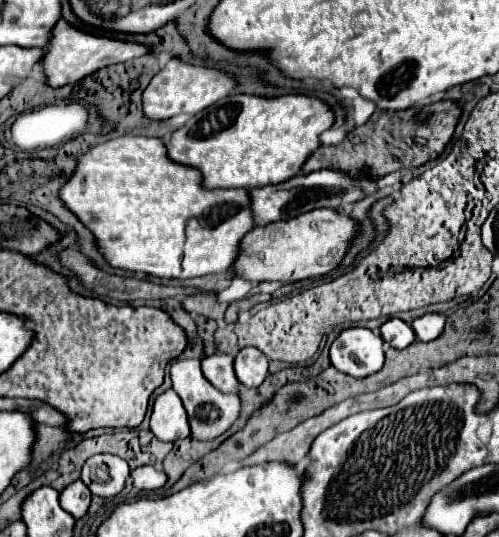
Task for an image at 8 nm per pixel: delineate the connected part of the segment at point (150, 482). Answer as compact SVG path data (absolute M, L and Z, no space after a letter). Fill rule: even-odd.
M147 465L147 467L137 467L133 473L133 485L139 489L139 491L155 491L155 489L161 489L167 481L167 475L163 471L157 471L155 467Z

